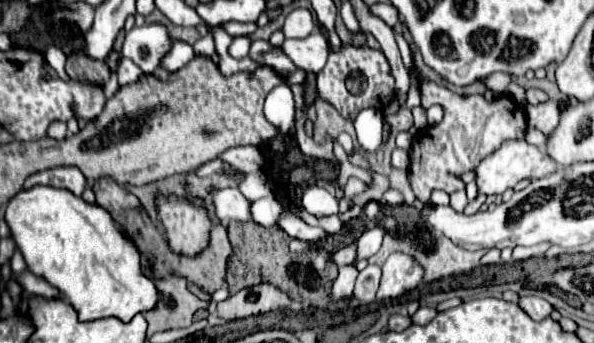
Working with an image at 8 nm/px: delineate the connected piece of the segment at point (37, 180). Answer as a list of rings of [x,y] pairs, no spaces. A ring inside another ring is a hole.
[[[54,167],[54,169],[46,169],[30,175],[24,183],[24,189],[32,189],[36,185],[60,187],[60,189],[72,191],[74,195],[82,195],[86,187],[86,177],[78,167]]]

